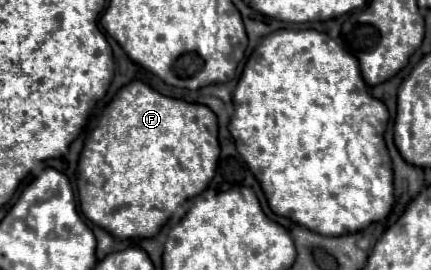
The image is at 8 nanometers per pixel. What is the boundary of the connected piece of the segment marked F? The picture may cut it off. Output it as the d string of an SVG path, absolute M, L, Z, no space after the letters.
M133 80L103 108L99 124L87 138L79 158L77 190L85 218L119 240L151 238L187 198L201 194L215 176L219 158L217 116L203 104L163 96L149 84Z

